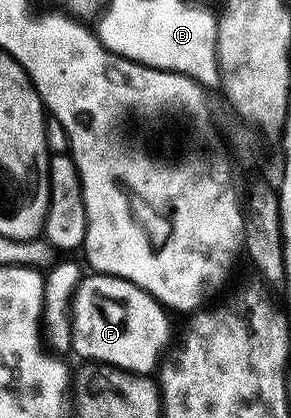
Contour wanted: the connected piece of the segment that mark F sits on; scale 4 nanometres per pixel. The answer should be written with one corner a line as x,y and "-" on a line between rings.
89,273
81,280
77,292
73,294
73,349
72,354
82,355
82,360
106,363
108,367
118,367
133,371
136,375
149,375
159,367
157,358
169,343
169,319
166,308
153,296
148,295
139,285
114,275

